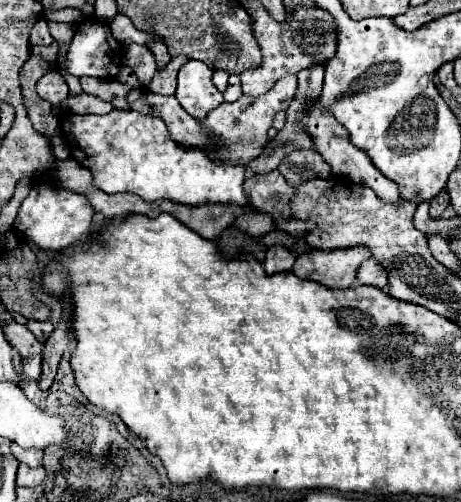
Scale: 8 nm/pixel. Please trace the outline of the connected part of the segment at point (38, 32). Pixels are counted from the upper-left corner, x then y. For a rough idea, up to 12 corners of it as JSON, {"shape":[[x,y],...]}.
{"shape":[[41,17],[31,31],[31,45],[51,45],[53,37]]}

